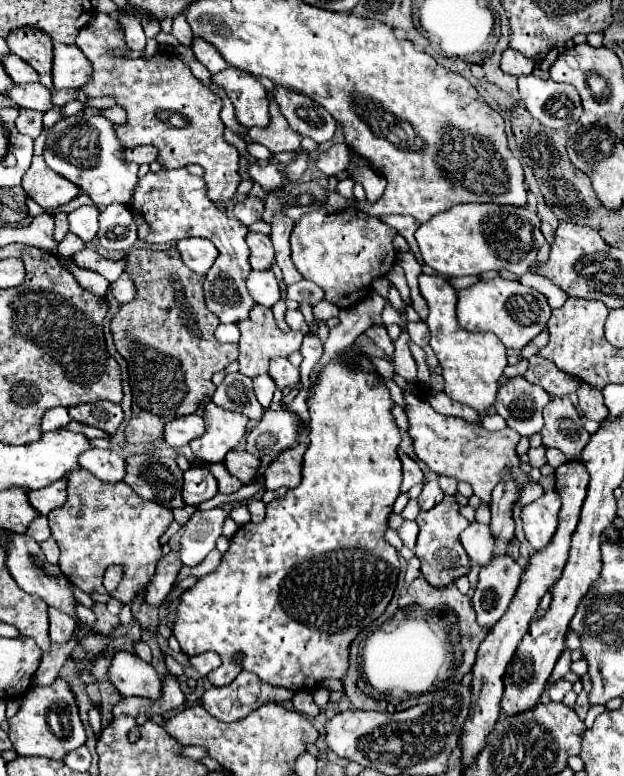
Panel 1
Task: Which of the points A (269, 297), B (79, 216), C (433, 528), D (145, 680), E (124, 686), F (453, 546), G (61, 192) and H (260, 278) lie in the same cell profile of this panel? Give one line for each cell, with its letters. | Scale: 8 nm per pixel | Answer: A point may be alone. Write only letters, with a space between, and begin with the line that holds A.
A H
B
C F
D E
G

